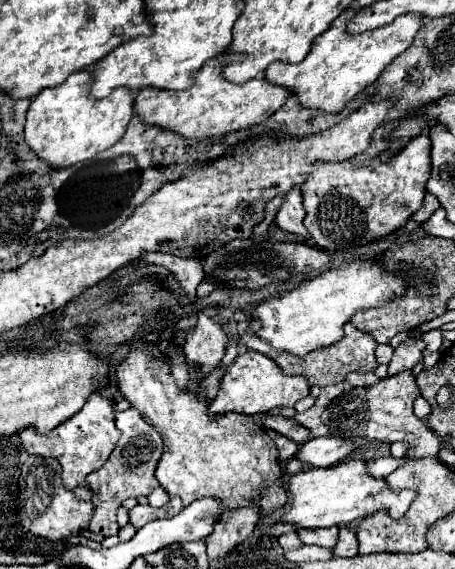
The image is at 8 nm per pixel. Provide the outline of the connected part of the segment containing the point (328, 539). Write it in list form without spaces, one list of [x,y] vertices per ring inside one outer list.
[[[333,526],[333,528],[315,528],[315,530],[305,530],[301,528],[299,530],[299,538],[303,544],[315,544],[315,546],[325,546],[325,548],[333,548],[337,544],[337,534],[339,534],[339,528]]]

